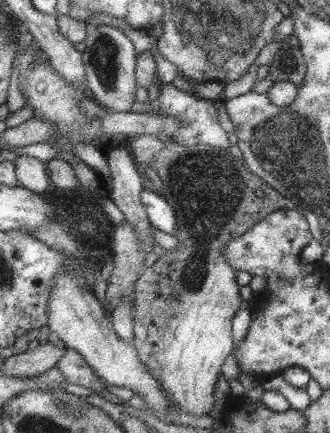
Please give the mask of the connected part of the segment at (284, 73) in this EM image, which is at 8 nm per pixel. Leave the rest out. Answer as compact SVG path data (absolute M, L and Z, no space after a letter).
M299 47L279 48L274 53L271 63L267 66L267 78L275 82L287 81L296 86L303 83L305 64Z

